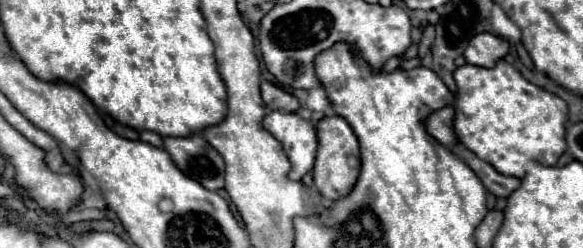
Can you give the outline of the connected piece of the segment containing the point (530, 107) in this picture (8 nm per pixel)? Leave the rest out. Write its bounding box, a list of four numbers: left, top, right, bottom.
[455,60,567,178]

